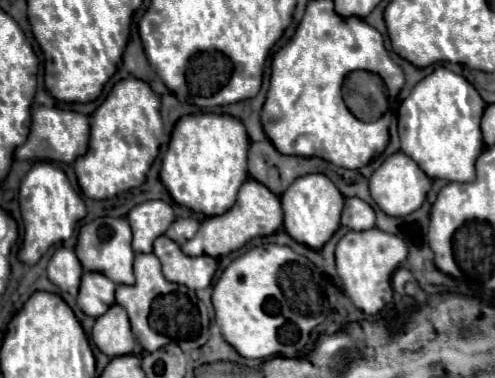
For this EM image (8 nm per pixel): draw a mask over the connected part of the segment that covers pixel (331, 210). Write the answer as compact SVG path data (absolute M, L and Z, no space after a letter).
M304 175L298 177L288 191L280 197L284 209L284 229L286 233L310 249L322 249L324 243L334 235L340 225L340 213L344 205L344 197L336 189L336 185L326 175Z

